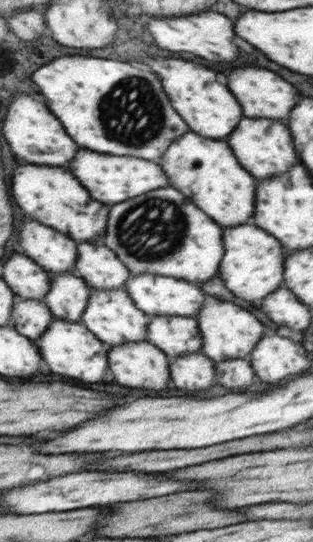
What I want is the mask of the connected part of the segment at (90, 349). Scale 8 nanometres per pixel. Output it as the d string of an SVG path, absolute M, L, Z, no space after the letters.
M55 319L49 327L40 339L34 342L40 348L50 370L81 382L103 382L105 378L109 378L109 352L112 345L95 336L83 323Z

